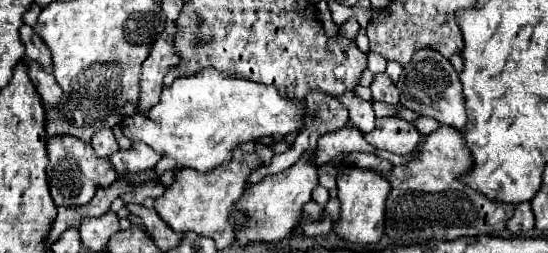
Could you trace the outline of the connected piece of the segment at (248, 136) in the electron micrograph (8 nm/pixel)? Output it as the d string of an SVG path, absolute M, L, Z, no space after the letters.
M203 68L193 78L177 78L171 86L163 88L161 100L151 108L149 116L135 114L121 120L121 130L131 142L145 142L163 156L177 160L179 166L189 166L199 172L211 172L219 164L231 158L231 150L243 142L255 142L263 136L287 136L305 128L305 118L309 116L305 100L287 98L279 94L277 86L267 86L261 82L251 82L245 78L231 78L219 74L215 68Z

